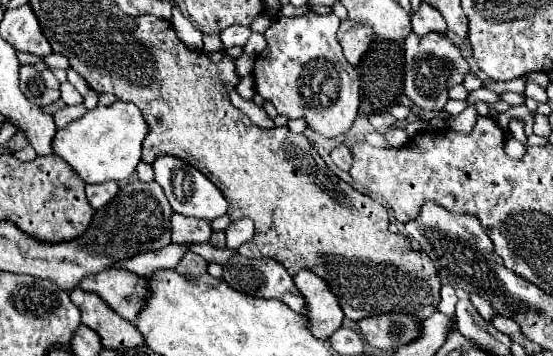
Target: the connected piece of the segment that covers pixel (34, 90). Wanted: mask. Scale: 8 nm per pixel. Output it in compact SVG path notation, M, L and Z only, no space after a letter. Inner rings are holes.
M23 65L21 91L37 107L47 107L49 103L59 99L59 81L49 69L37 71L33 65Z

